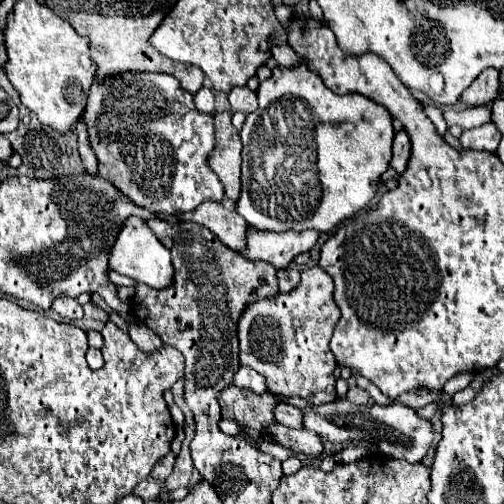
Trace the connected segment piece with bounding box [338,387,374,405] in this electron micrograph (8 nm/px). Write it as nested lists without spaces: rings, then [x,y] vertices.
[[[354,387],[354,389],[350,389],[348,393],[346,393],[346,397],[338,397],[338,401],[350,401],[350,403],[356,403],[356,405],[372,405],[374,403],[374,399],[364,391],[364,389],[360,389],[360,387]]]

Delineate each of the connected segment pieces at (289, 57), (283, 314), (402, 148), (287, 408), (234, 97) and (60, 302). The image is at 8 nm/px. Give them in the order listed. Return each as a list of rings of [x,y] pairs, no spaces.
[[[280,45],[280,47],[272,47],[272,57],[278,61],[278,65],[286,67],[290,63],[296,61],[296,55],[292,55],[292,49],[288,45]]]
[[[318,265],[302,271],[300,285],[290,293],[280,293],[274,299],[260,299],[246,307],[244,315],[238,323],[238,339],[240,339],[240,363],[252,367],[262,377],[266,377],[266,385],[270,393],[276,395],[296,395],[306,399],[312,405],[332,403],[336,399],[336,359],[328,347],[332,339],[332,329],[340,319],[340,311],[332,299],[334,281],[326,271]]]
[[[406,131],[398,133],[394,137],[394,143],[392,143],[392,159],[390,159],[390,169],[394,169],[398,175],[406,169],[406,163],[408,163],[408,157],[410,157],[410,139],[406,135]]]
[[[280,403],[274,411],[276,415],[276,421],[280,425],[286,425],[286,427],[294,427],[294,429],[300,429],[302,427],[302,409],[294,407],[294,405],[288,405],[288,403]]]
[[[246,85],[244,87],[234,87],[230,91],[230,105],[234,111],[242,111],[242,113],[252,113],[258,109],[258,101],[256,101],[256,93],[250,91]]]
[[[58,297],[58,299],[54,299],[52,309],[54,309],[60,317],[64,317],[64,319],[70,319],[70,321],[82,319],[82,307],[78,305],[76,299],[70,299],[70,297]]]

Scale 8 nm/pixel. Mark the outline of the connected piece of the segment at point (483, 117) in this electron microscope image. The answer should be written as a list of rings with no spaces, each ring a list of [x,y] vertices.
[[[476,107],[476,109],[462,109],[462,111],[446,109],[444,121],[448,123],[448,127],[458,125],[462,129],[472,129],[490,121],[490,107]]]

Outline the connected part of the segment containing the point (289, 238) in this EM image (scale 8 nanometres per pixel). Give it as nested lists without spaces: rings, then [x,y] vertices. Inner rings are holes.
[[[306,229],[300,233],[284,231],[284,233],[270,233],[270,231],[248,231],[248,247],[242,253],[248,259],[260,259],[272,263],[276,269],[284,269],[294,255],[310,251],[318,243],[318,233],[314,229]]]

